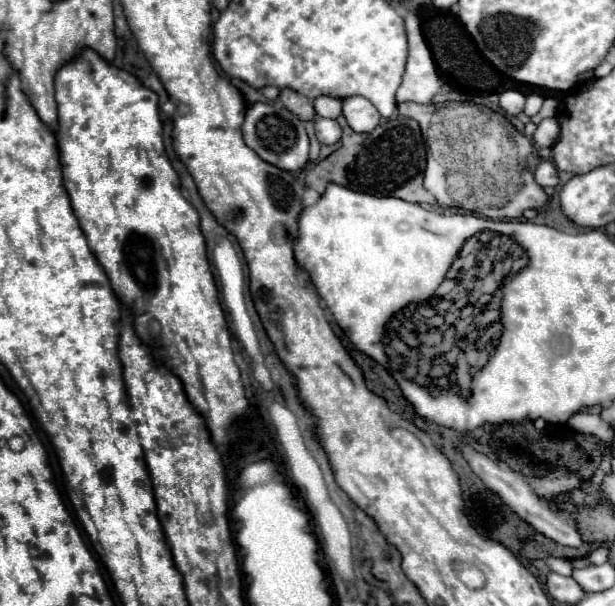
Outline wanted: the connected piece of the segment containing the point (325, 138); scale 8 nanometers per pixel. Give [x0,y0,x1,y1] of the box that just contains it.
[315,119,341,145]

